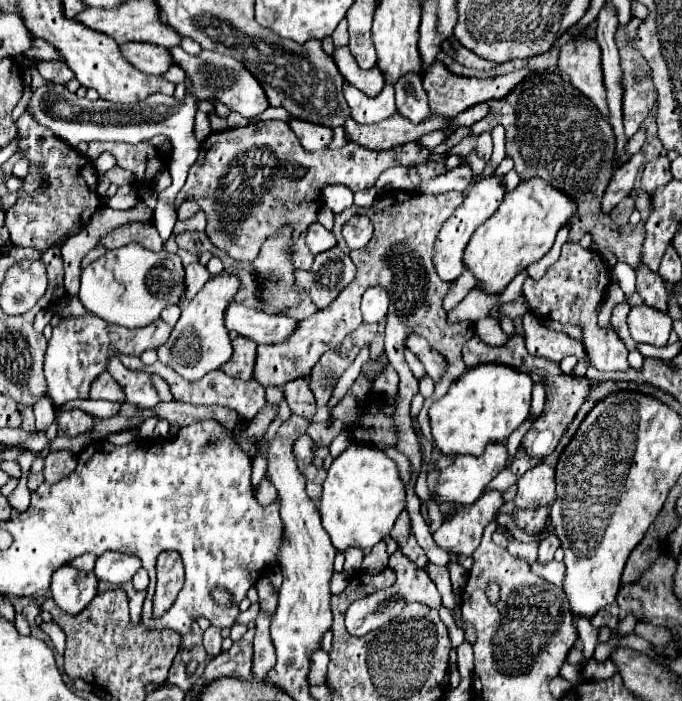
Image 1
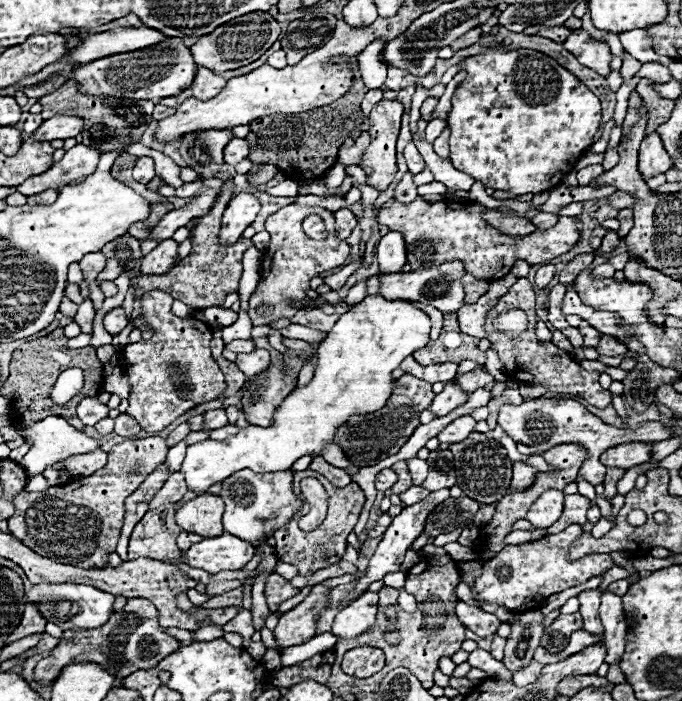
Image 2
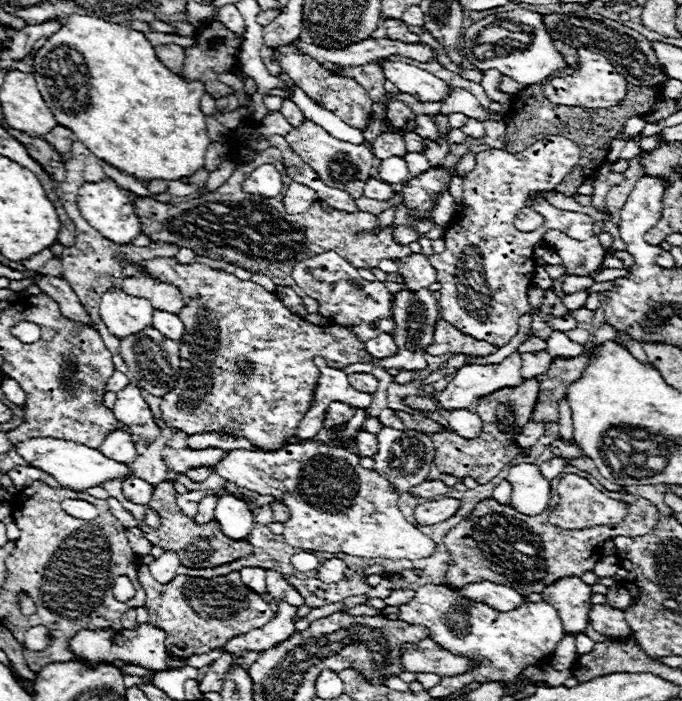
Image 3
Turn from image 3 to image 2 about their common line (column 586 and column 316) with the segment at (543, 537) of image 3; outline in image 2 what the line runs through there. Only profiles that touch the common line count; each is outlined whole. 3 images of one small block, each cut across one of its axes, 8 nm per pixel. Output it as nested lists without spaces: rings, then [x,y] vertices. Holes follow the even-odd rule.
[[[310,469],[302,472],[295,472],[293,479],[293,492],[296,495],[300,494],[300,482],[306,477],[316,478],[323,484],[325,490],[329,495],[328,500],[328,516],[326,520],[320,524],[320,528],[312,530],[312,532],[304,532],[298,527],[298,519],[301,515],[307,513],[307,508],[303,508],[303,511],[294,515],[294,518],[284,526],[280,528],[274,538],[276,538],[275,552],[280,560],[284,559],[284,562],[288,564],[294,564],[300,572],[300,576],[312,576],[314,572],[342,560],[344,552],[346,552],[346,536],[352,532],[354,524],[358,522],[358,514],[362,510],[362,504],[364,504],[364,494],[362,490],[352,482],[344,488],[336,488],[333,484],[328,482],[324,476],[314,472]]]

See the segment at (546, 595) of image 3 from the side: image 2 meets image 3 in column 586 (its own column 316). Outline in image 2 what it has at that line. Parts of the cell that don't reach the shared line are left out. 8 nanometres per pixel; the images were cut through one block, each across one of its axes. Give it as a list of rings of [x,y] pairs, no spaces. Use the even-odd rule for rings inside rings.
[[[316,584],[312,592],[306,596],[302,604],[292,608],[290,612],[284,612],[278,620],[278,626],[274,628],[274,638],[278,644],[278,650],[304,644],[314,636],[316,622],[320,614],[328,608],[330,588]]]

